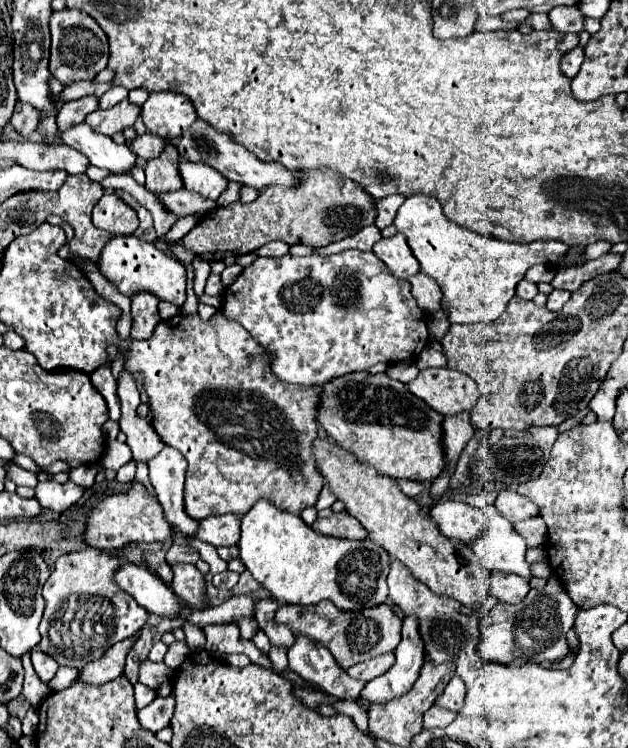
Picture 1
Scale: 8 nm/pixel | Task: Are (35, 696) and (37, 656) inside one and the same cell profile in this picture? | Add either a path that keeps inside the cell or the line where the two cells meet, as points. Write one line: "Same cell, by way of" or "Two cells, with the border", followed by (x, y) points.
Two cells, with the border (31, 654), (33, 668), (35, 668), (37, 676), (39, 676), (41, 682), (47, 684)

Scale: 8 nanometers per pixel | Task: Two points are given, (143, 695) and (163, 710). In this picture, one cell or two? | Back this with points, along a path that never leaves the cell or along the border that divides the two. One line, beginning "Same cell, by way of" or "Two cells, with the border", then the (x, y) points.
Two cells, with the border (138, 711), (141, 711), (145, 706), (151, 704), (151, 702), (153, 702), (153, 700), (155, 700), (155, 698), (157, 697)

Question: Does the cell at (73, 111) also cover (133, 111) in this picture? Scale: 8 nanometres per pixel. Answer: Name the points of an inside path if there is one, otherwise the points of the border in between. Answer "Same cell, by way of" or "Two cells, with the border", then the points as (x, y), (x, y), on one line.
Two cells, with the border (85, 121), (85, 118), (91, 112), (98, 110), (100, 107)

